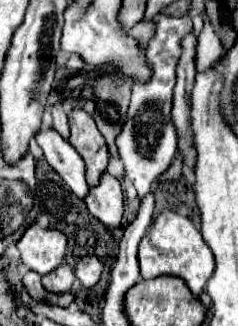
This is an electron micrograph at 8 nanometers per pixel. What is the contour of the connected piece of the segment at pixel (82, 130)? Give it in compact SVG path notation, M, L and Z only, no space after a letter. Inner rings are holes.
M73 109L69 113L69 123L71 123L69 143L77 149L77 153L85 161L87 183L95 185L99 181L101 173L105 171L107 159L109 159L109 151L107 151L105 139L97 131L95 121L83 109Z

